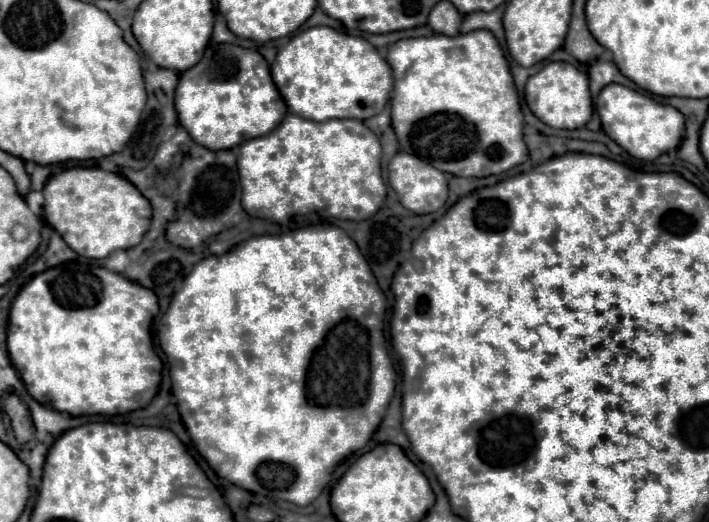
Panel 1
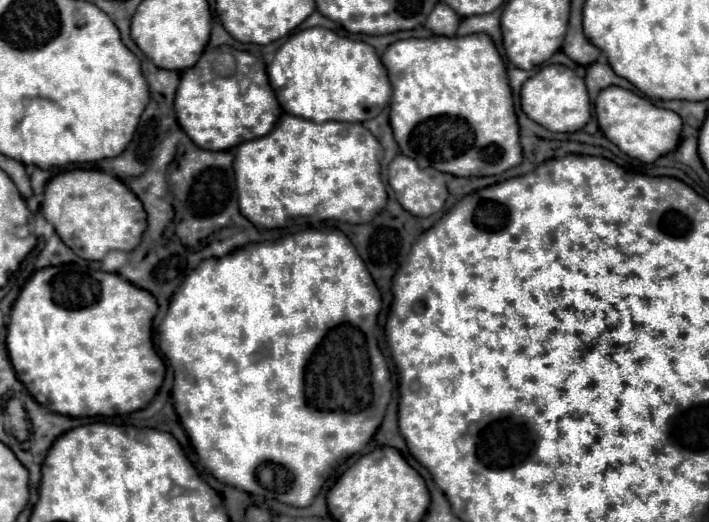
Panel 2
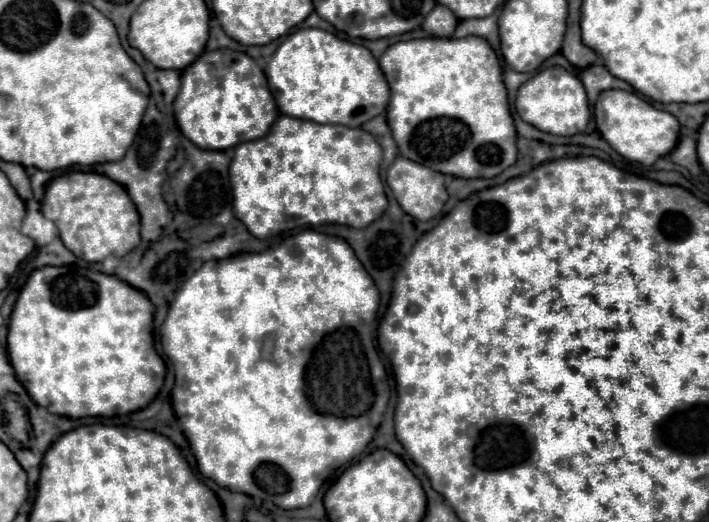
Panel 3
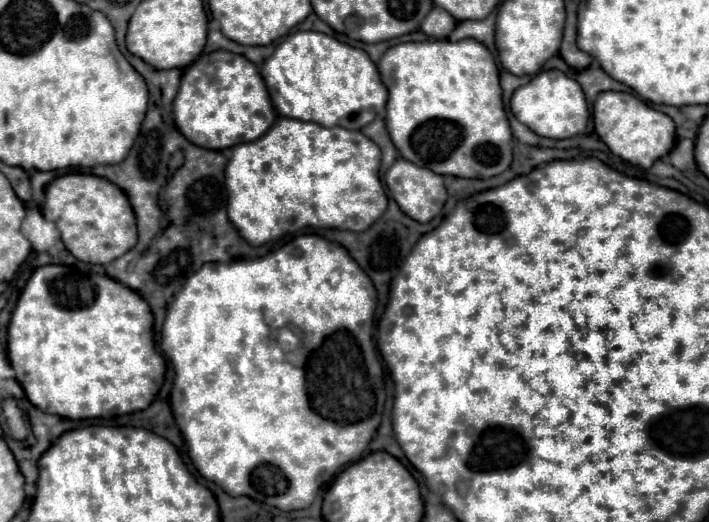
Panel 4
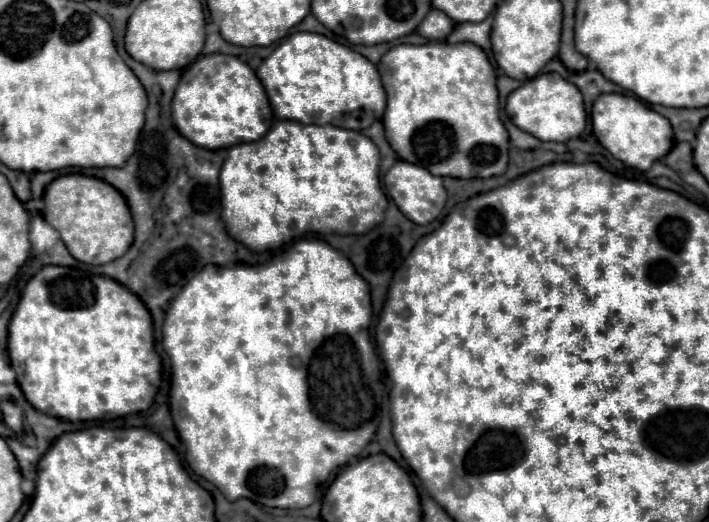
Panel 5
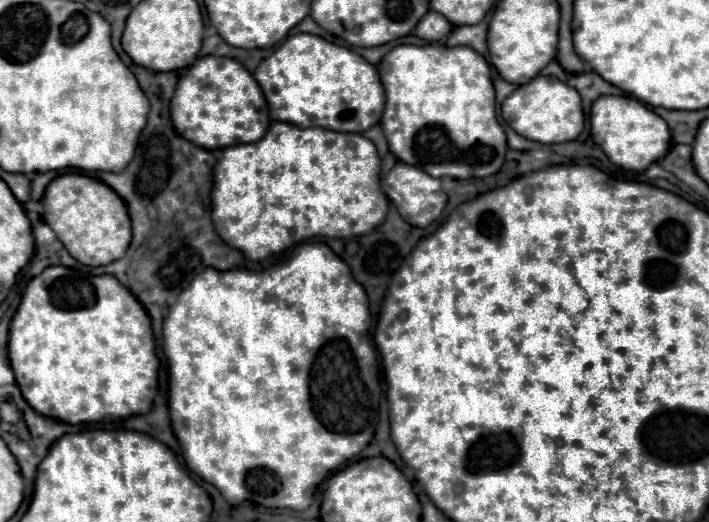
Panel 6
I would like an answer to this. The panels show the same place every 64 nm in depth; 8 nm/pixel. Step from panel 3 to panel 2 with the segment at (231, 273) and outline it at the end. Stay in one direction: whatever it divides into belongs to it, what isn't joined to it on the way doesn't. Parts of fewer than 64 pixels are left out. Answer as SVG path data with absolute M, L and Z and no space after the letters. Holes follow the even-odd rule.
M306 228L292 236L284 236L278 242L248 244L222 258L202 260L200 266L194 268L192 274L184 280L184 288L174 294L168 314L164 316L158 332L160 332L160 350L174 371L174 386L172 386L174 408L180 416L186 434L190 436L192 446L196 448L202 464L210 470L210 474L216 476L220 482L226 482L250 494L264 490L266 496L272 496L274 500L280 500L284 504L310 506L310 502L316 498L326 478L336 470L340 460L344 456L360 452L370 442L390 402L392 396L390 370L378 346L378 336L376 336L380 308L382 308L382 296L366 264L358 256L348 236L340 230L322 232ZM254 482L258 482L262 488L252 488Z

